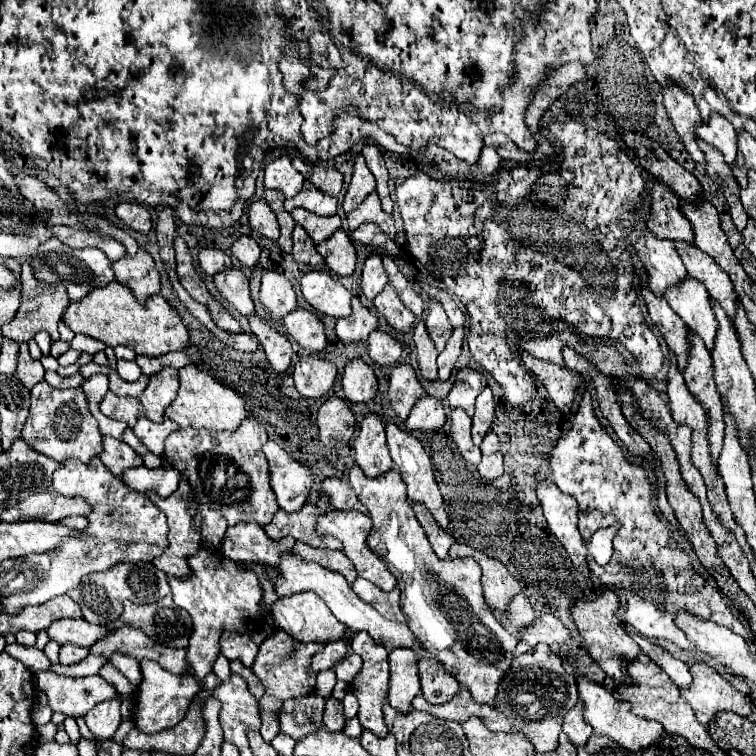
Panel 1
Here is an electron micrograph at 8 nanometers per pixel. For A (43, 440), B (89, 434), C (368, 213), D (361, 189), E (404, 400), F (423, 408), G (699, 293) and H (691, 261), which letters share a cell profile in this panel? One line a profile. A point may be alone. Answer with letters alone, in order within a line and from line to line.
A B
C
D
E
F
G
H

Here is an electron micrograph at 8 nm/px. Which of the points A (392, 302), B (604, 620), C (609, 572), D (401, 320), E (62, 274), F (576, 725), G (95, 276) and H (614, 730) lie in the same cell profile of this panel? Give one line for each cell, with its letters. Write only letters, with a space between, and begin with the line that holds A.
A D
B
C
E G
F
H

